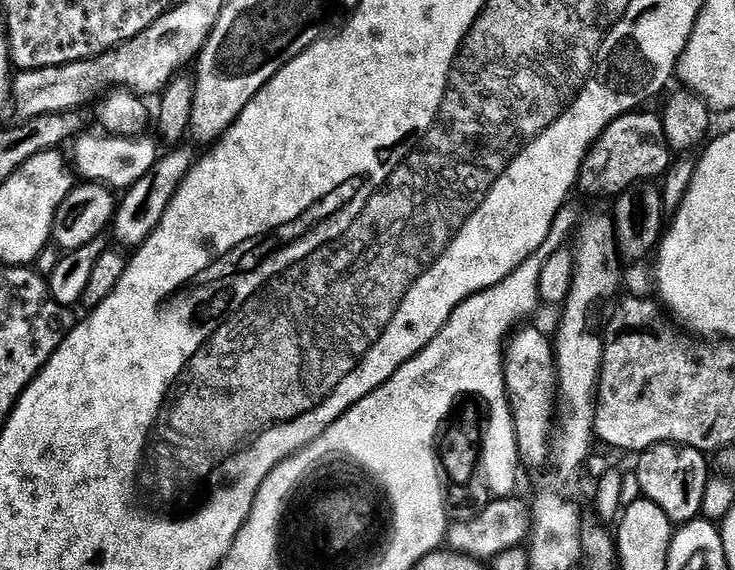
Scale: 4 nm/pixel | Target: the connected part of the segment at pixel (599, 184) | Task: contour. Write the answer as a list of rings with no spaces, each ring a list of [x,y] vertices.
[[[648,110],[627,112],[610,122],[608,129],[597,138],[580,167],[580,176],[576,180],[579,191],[584,191],[588,196],[594,196],[598,192],[608,192],[612,196],[635,184],[655,181],[667,173],[672,166],[674,153],[666,138],[664,117],[644,111]]]

